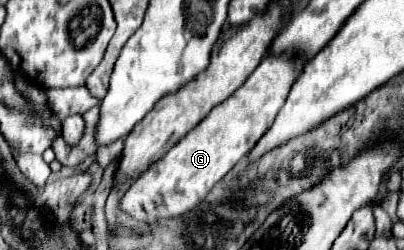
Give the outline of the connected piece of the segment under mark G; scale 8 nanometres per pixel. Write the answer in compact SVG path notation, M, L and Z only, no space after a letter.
M275 56L275 58L263 58L261 64L253 70L253 74L245 80L241 88L237 88L225 102L217 104L207 118L203 118L187 136L183 136L159 162L155 162L147 172L143 172L131 186L129 190L121 196L119 200L119 210L125 212L129 218L137 222L159 222L159 220L169 220L169 218L179 218L181 214L193 210L203 198L209 194L209 190L243 158L247 152L255 146L255 142L267 132L271 122L275 120L277 112L281 110L287 92L291 88L291 82L299 76L299 70L303 68L305 60L297 58L291 60L287 56Z

